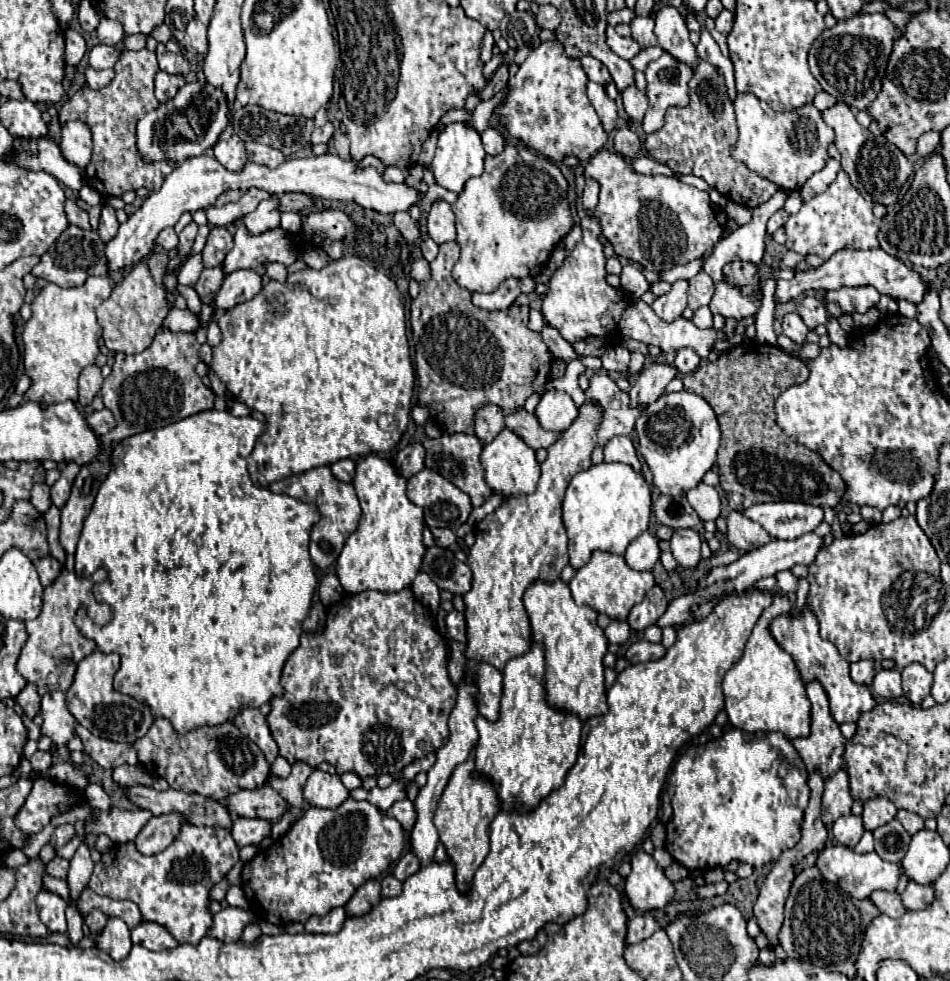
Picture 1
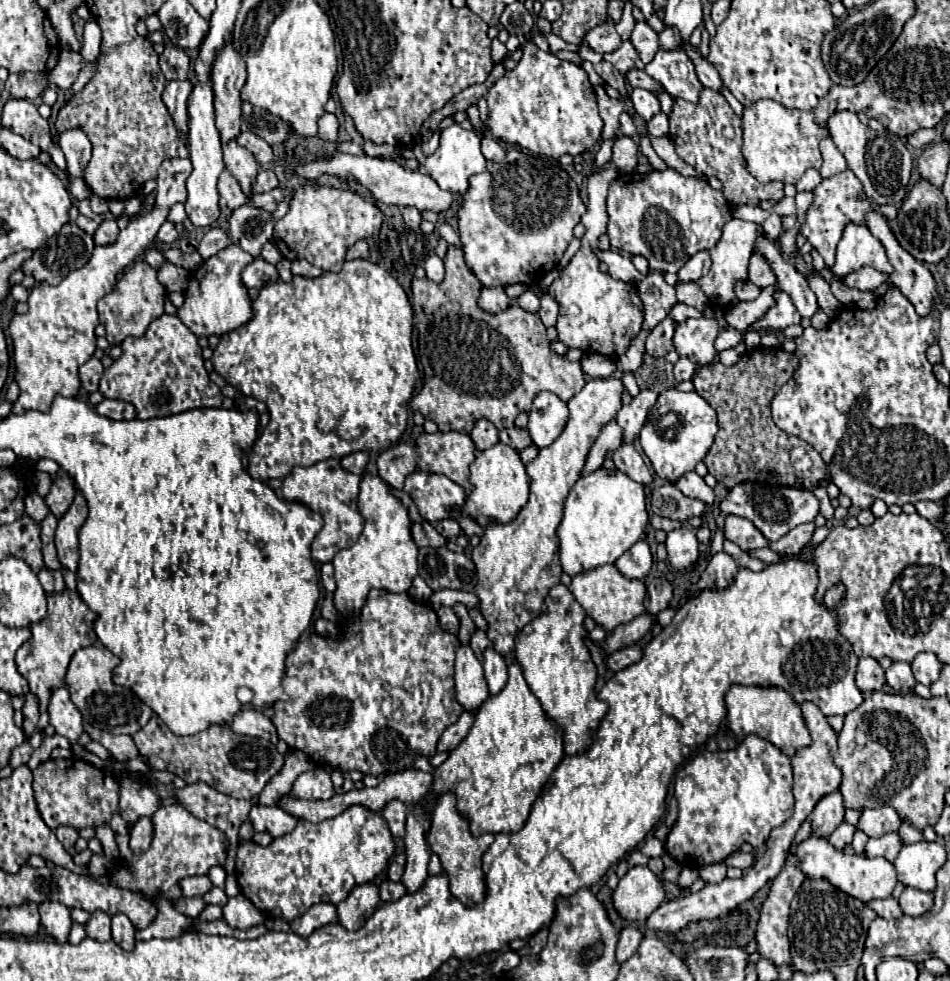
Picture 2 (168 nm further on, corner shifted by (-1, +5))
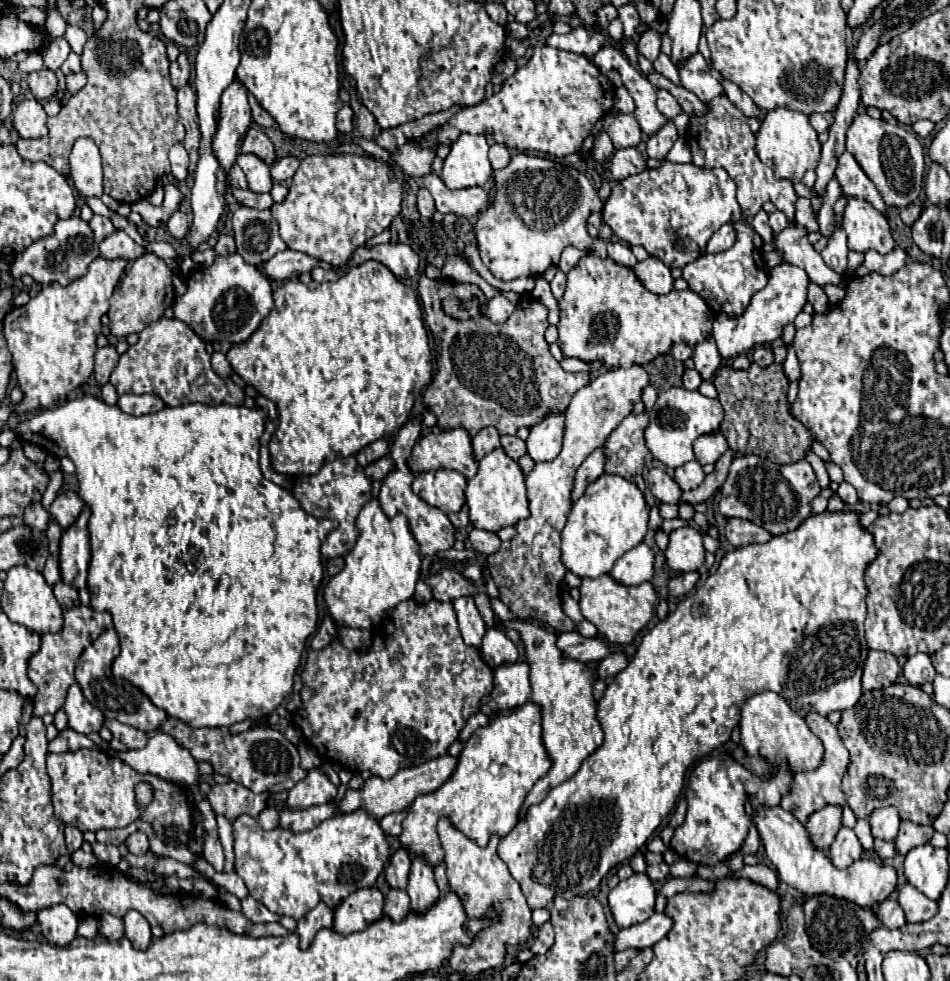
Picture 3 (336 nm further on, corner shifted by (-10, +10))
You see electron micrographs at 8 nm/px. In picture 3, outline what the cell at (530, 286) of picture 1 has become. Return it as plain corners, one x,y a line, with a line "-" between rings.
498,295
494,299
488,301
486,309
484,309
484,315
492,321
492,323
504,323
514,311
514,303
510,303
504,295

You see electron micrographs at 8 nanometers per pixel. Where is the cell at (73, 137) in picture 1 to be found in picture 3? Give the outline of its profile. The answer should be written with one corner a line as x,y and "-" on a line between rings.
84,137
74,143
70,167
74,187
82,197
102,197
102,159
92,139

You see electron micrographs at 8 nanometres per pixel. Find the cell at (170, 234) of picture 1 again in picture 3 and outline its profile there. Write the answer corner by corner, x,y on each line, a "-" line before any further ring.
176,211
170,221
168,221
168,231
176,237
176,239
184,239
186,233
188,233
188,219
186,219
186,213
182,211

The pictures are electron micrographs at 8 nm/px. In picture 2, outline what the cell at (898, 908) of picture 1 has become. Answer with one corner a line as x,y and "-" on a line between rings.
891,896
891,898
883,898
883,900
871,900
867,904
869,908
873,908
881,918
901,918
903,916
903,910
899,906
899,902

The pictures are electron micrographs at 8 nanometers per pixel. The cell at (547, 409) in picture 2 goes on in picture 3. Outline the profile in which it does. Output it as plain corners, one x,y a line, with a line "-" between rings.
548,415
542,423
530,429
526,439
526,453
536,463
552,461
558,457
564,435
564,415

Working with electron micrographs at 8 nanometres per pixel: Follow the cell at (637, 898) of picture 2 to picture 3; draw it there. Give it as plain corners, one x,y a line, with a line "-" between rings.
634,873
632,877
620,881
608,895
608,905
612,917
620,929
642,923
654,913
656,889
644,873

